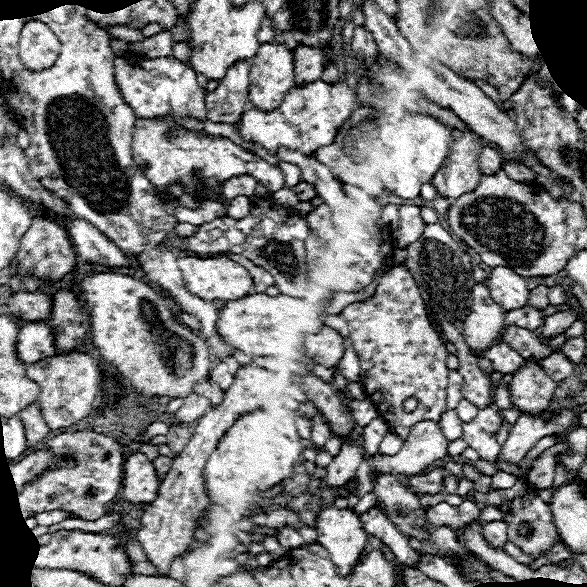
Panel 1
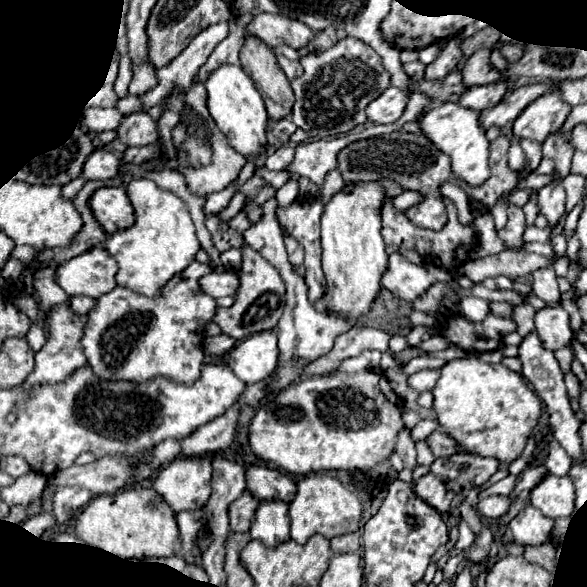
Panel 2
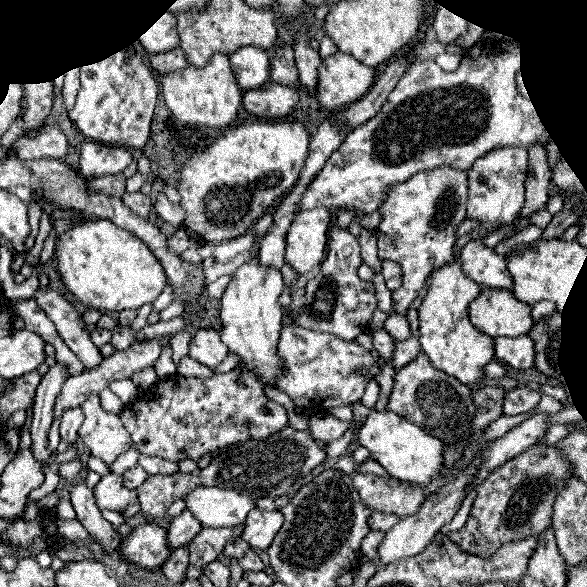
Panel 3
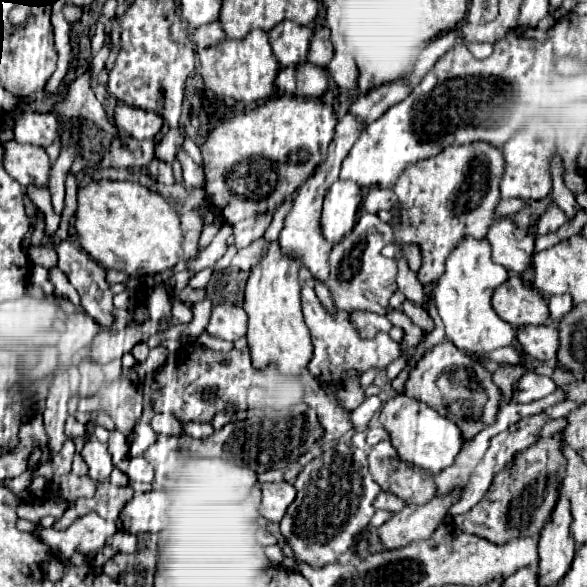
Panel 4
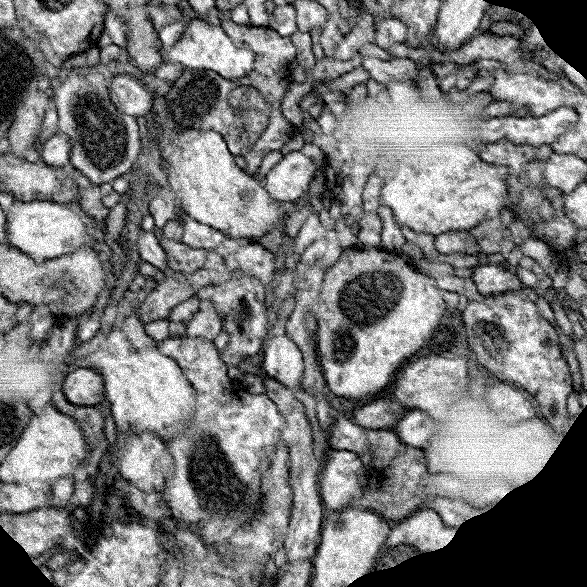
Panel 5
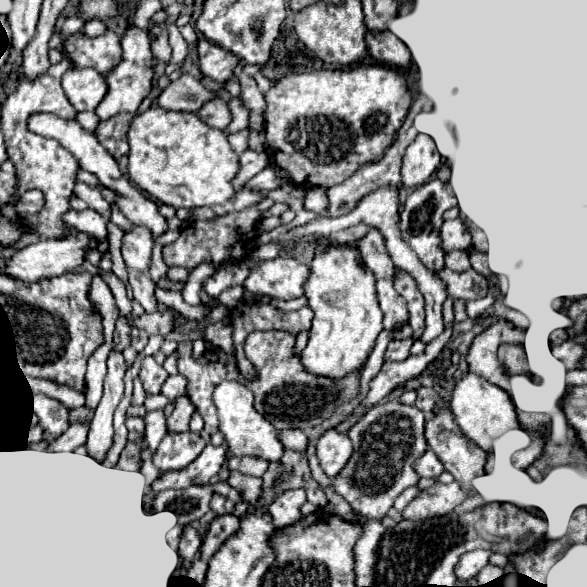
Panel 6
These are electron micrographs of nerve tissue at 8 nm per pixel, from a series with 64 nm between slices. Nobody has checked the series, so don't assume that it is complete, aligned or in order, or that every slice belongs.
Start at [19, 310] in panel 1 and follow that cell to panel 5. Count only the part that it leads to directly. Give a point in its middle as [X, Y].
[382, 445]

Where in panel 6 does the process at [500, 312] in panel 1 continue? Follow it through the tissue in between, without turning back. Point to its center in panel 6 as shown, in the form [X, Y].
[247, 434]

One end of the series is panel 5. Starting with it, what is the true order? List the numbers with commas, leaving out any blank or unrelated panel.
5, 6, 2, 4, 3, 1

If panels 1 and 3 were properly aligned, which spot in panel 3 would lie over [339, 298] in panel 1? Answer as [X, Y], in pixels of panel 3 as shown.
[256, 361]

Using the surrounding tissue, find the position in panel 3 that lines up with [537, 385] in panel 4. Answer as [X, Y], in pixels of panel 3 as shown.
[520, 397]

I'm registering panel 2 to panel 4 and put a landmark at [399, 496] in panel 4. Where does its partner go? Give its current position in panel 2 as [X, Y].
[273, 64]

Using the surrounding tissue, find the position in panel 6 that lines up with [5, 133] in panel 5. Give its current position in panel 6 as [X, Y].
[449, 514]

